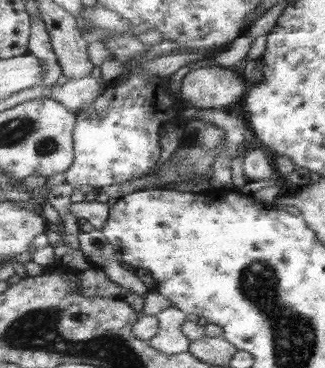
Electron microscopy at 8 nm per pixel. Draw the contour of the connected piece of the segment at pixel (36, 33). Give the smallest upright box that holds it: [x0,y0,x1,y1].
[30,17,63,86]

